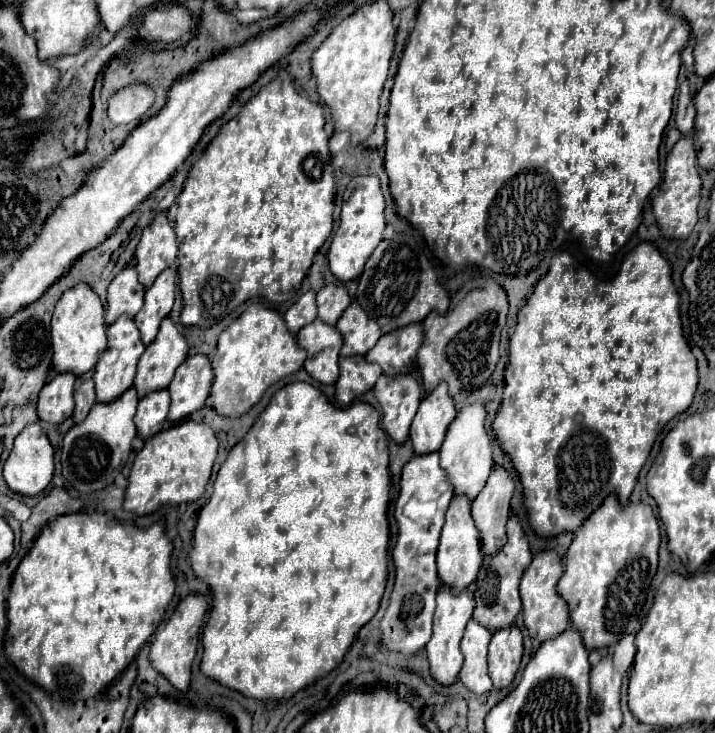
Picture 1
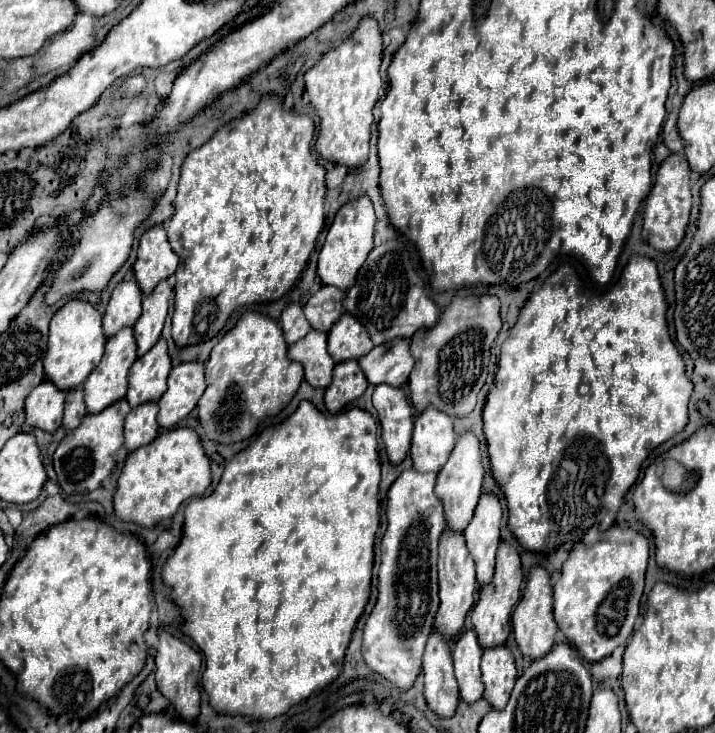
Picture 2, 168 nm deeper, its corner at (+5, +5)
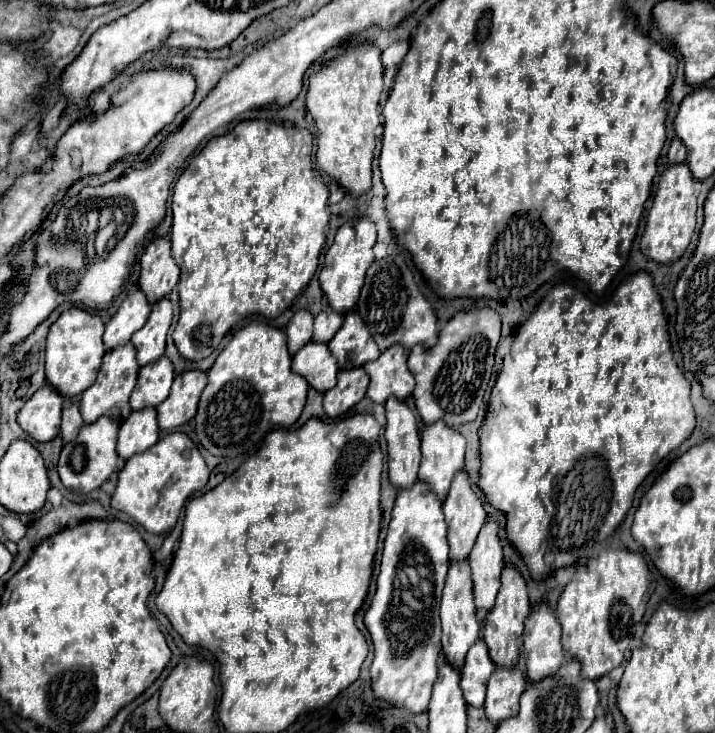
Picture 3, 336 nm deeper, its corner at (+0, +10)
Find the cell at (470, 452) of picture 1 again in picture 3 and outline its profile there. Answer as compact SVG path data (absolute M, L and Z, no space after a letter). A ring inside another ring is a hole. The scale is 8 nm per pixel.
M460 471L444 501L444 515L448 525L448 545L452 561L466 561L474 541L486 523L486 511L480 497L470 489L468 475Z

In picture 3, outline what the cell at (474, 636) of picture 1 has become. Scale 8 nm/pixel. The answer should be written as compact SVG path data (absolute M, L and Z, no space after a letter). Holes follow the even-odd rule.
M480 639L478 643L472 645L472 649L466 655L466 663L460 671L462 681L460 687L464 691L464 699L472 707L482 707L484 697L486 697L486 685L490 675L494 673L496 665L492 663L486 643Z

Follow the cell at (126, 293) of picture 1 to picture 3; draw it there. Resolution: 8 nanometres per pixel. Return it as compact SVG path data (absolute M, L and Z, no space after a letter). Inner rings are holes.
M142 291L130 293L122 301L116 315L106 325L104 347L110 351L118 345L126 345L132 339L132 335L138 329L142 329L142 325L148 319L148 313L150 313L150 307L148 307L148 301L146 301L144 293Z

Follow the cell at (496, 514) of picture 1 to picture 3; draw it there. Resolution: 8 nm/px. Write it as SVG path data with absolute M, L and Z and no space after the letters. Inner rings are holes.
M484 523L476 545L468 557L468 563L472 569L476 609L490 611L500 589L500 573L504 569L498 523Z

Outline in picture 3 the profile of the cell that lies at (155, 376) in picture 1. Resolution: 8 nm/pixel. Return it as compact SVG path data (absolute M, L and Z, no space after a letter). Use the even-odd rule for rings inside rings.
M162 357L156 363L142 367L138 375L138 383L132 391L130 407L138 411L160 405L168 397L172 381L174 381L174 369L168 357Z

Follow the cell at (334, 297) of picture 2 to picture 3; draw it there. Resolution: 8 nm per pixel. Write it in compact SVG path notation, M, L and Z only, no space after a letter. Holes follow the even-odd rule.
M330 307L326 311L322 311L316 319L314 319L314 337L312 341L322 341L322 343L328 343L336 331L340 329L344 317L340 313L334 313L330 311Z

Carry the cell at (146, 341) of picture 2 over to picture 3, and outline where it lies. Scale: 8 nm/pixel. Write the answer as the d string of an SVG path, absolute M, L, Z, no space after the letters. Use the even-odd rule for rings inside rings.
M162 299L152 305L146 325L132 335L136 347L136 361L140 367L158 361L166 351L166 333L172 323L172 303Z

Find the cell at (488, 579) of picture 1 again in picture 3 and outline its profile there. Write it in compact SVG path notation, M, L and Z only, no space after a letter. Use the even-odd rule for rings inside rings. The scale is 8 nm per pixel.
M504 567L502 571L502 587L496 597L494 609L488 613L484 623L484 641L490 649L490 657L496 667L514 667L520 657L522 649L522 633L524 633L524 621L530 615L530 601L528 591L522 575L514 567Z

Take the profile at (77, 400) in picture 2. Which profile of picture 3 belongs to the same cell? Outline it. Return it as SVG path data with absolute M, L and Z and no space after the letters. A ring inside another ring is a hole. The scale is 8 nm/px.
M68 405L62 413L62 429L60 429L60 437L64 443L70 443L74 441L74 437L78 435L80 427L84 425L82 421L82 415L80 415L80 409L78 405Z

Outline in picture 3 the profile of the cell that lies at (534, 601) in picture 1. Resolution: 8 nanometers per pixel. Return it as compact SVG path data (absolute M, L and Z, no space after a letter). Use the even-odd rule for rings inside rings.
M540 603L532 609L526 619L524 629L524 649L522 657L526 661L528 681L542 681L542 677L552 677L566 661L566 653L560 643L562 631L556 613Z

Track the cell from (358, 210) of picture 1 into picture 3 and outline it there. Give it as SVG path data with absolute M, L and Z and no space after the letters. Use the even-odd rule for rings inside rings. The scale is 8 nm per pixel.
M358 219L354 225L346 225L338 229L334 245L328 249L322 271L318 275L320 287L330 303L332 309L338 309L338 313L348 313L354 309L360 297L360 289L364 285L364 275L368 267L374 263L374 253L372 247L376 243L376 227L370 219Z

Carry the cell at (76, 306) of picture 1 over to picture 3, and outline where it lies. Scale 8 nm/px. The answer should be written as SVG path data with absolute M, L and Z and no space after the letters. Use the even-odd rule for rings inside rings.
M78 307L66 309L58 317L58 321L50 327L50 333L46 337L46 379L64 397L76 397L96 381L102 357L106 353L102 335L104 335L102 319Z

